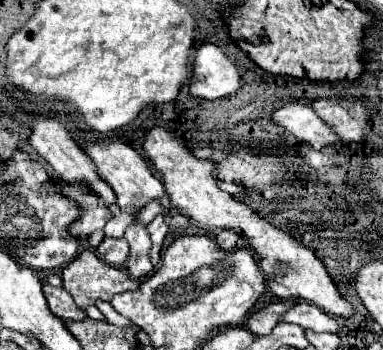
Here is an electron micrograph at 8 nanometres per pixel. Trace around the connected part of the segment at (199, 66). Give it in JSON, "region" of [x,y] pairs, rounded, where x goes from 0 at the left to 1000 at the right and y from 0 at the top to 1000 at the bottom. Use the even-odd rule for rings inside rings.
{"region":[[[530,126],[509,154],[493,263],[520,280],[567,286],[614,269],[629,251],[624,194],[561,126]]]}

